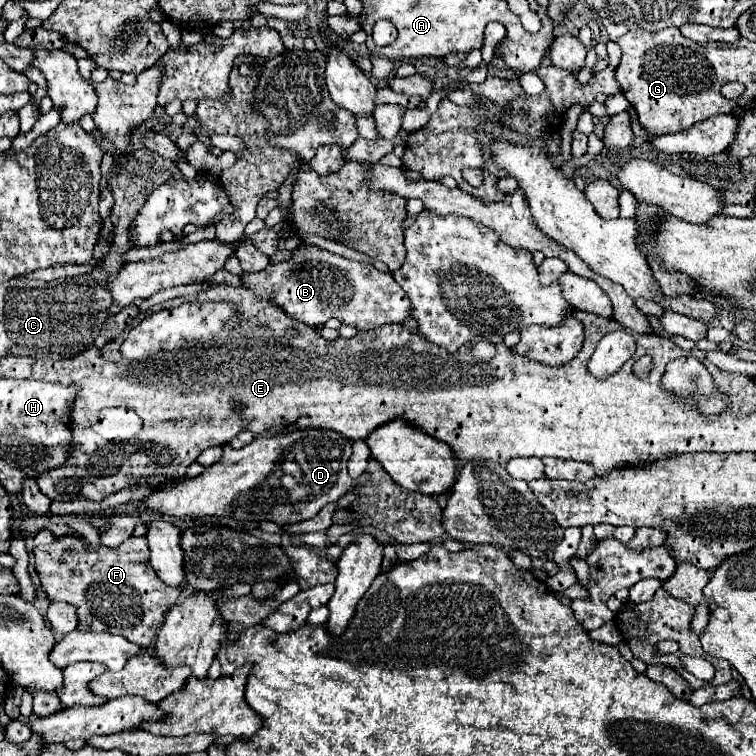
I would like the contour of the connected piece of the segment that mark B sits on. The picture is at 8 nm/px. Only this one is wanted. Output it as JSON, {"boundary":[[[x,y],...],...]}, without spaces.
{"boundary":[[[320,247],[296,249],[292,259],[270,263],[264,271],[242,277],[242,285],[250,287],[258,297],[276,301],[298,321],[316,327],[336,317],[342,323],[356,325],[360,331],[368,331],[384,323],[404,323],[412,317],[412,305],[390,273],[378,271],[372,263],[348,261]]]}

